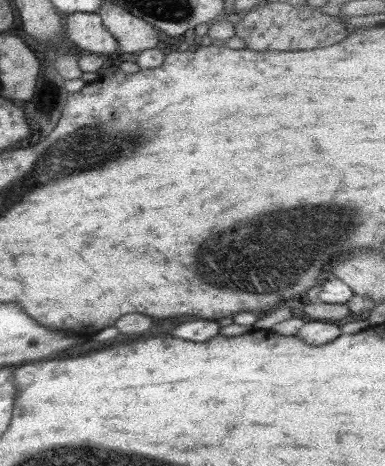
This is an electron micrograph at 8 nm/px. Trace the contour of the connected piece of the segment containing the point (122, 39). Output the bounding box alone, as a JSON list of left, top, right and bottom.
[95,2,159,52]

